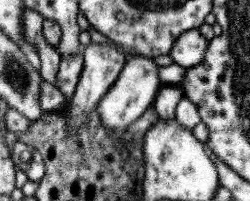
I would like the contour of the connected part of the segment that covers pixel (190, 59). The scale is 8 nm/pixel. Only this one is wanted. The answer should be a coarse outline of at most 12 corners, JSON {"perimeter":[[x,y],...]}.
{"perimeter":[[198,28],[178,34],[167,56],[182,69],[203,62]]}

